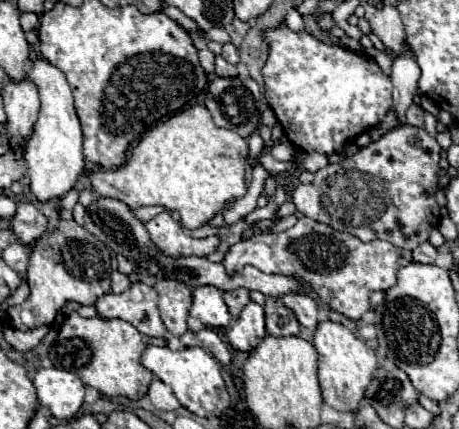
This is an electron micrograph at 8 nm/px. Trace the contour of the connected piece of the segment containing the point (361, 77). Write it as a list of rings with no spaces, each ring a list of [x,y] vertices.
[[[288,25],[266,29],[262,37],[266,37],[266,45],[270,49],[266,65],[262,67],[266,101],[274,109],[284,135],[296,149],[320,155],[342,151],[360,133],[366,133],[380,125],[392,109],[392,83],[376,61],[360,57],[358,53],[348,51],[344,47],[330,47],[314,35],[310,35],[308,31],[296,33]]]

